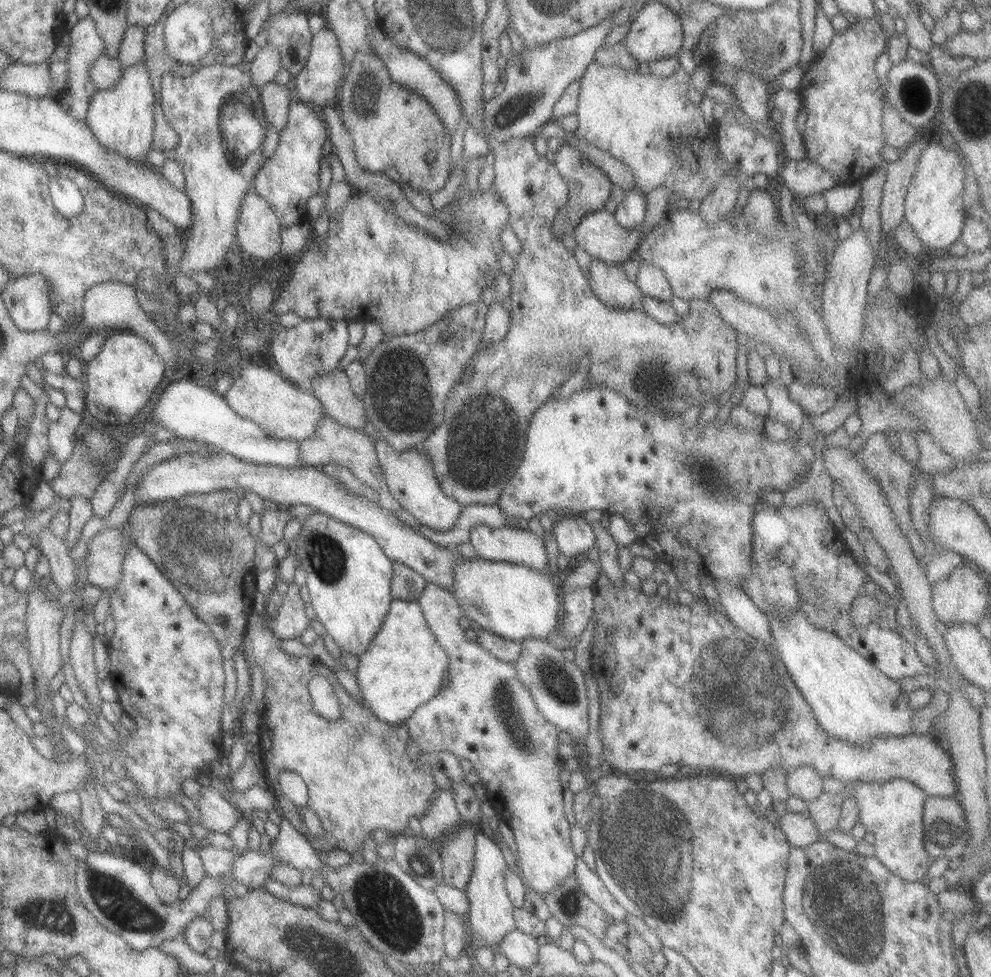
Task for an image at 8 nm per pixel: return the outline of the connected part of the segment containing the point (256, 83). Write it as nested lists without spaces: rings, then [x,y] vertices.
[[[267,44],[258,50],[255,58],[249,63],[249,76],[251,86],[255,90],[261,90],[268,82],[279,79],[281,67],[279,67],[281,57],[277,51]]]

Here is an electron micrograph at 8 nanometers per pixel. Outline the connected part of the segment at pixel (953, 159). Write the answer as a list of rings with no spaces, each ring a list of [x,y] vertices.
[[[933,141],[921,150],[915,170],[906,188],[904,220],[921,241],[925,255],[944,254],[945,248],[958,240],[964,219],[968,214],[963,209],[964,174],[959,164],[958,150],[949,151]]]

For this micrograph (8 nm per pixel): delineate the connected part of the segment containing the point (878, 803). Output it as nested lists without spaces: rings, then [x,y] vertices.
[[[900,778],[884,781],[855,781],[847,784],[851,785],[849,795],[855,801],[857,809],[856,822],[863,826],[865,832],[873,834],[874,842],[869,849],[871,855],[900,880],[921,882],[926,876],[926,870],[931,861],[923,848],[922,810],[926,799],[923,791],[911,784],[911,781]]]

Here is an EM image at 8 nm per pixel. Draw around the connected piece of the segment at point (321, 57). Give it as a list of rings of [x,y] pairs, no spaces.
[[[326,26],[312,34],[309,54],[303,68],[290,81],[294,100],[310,106],[316,110],[336,104],[338,89],[341,83],[340,76],[346,74],[334,34]]]

